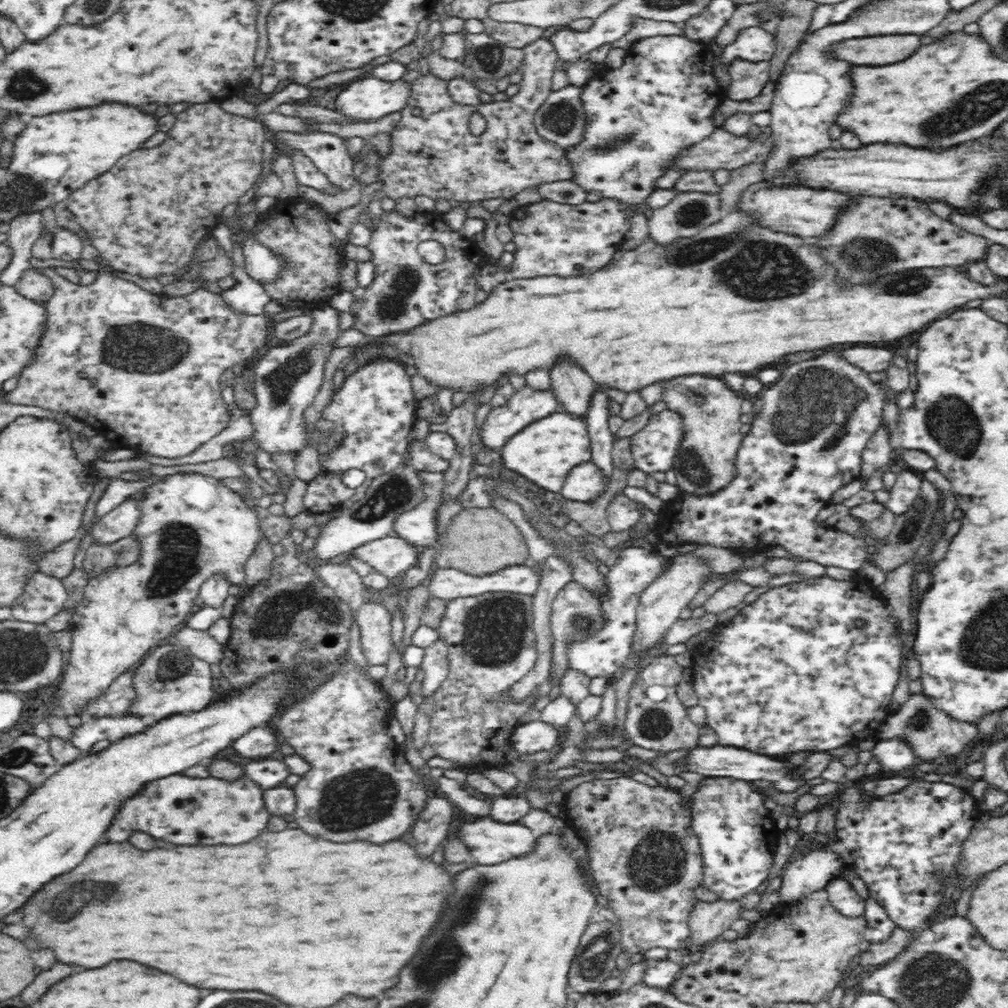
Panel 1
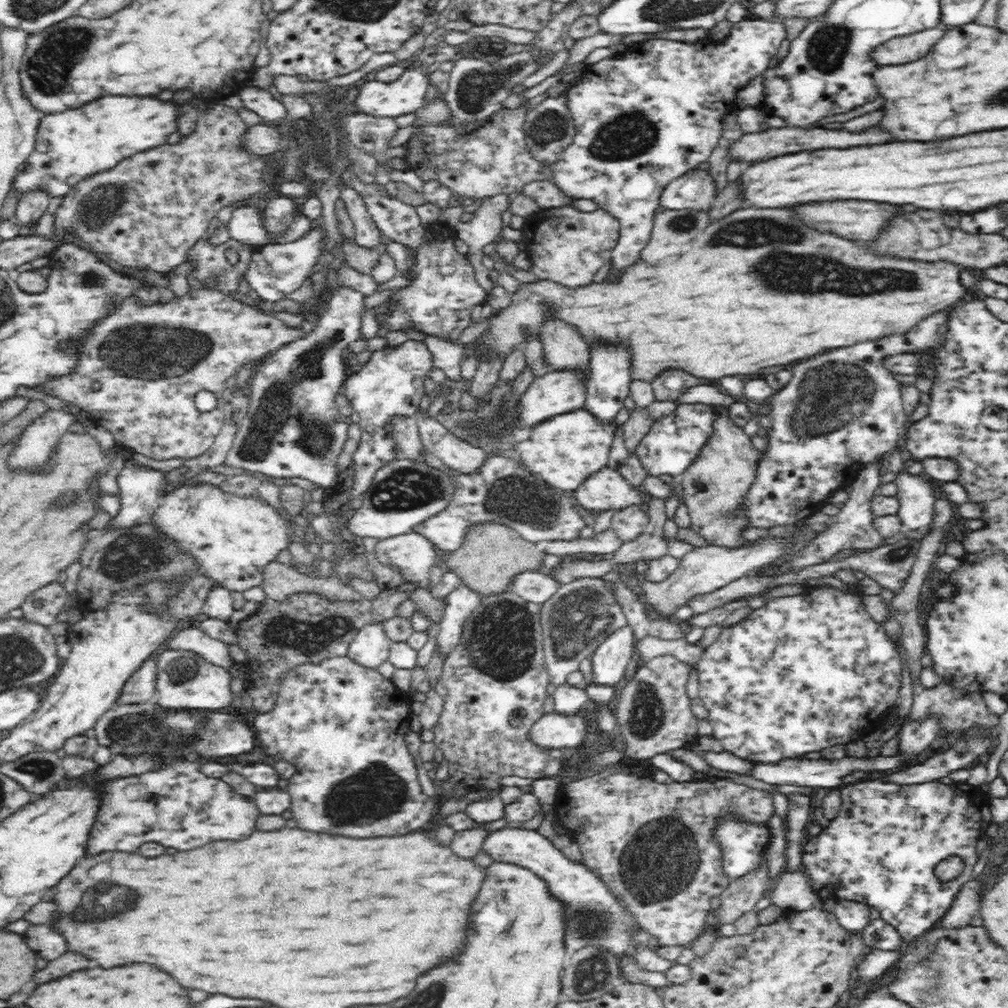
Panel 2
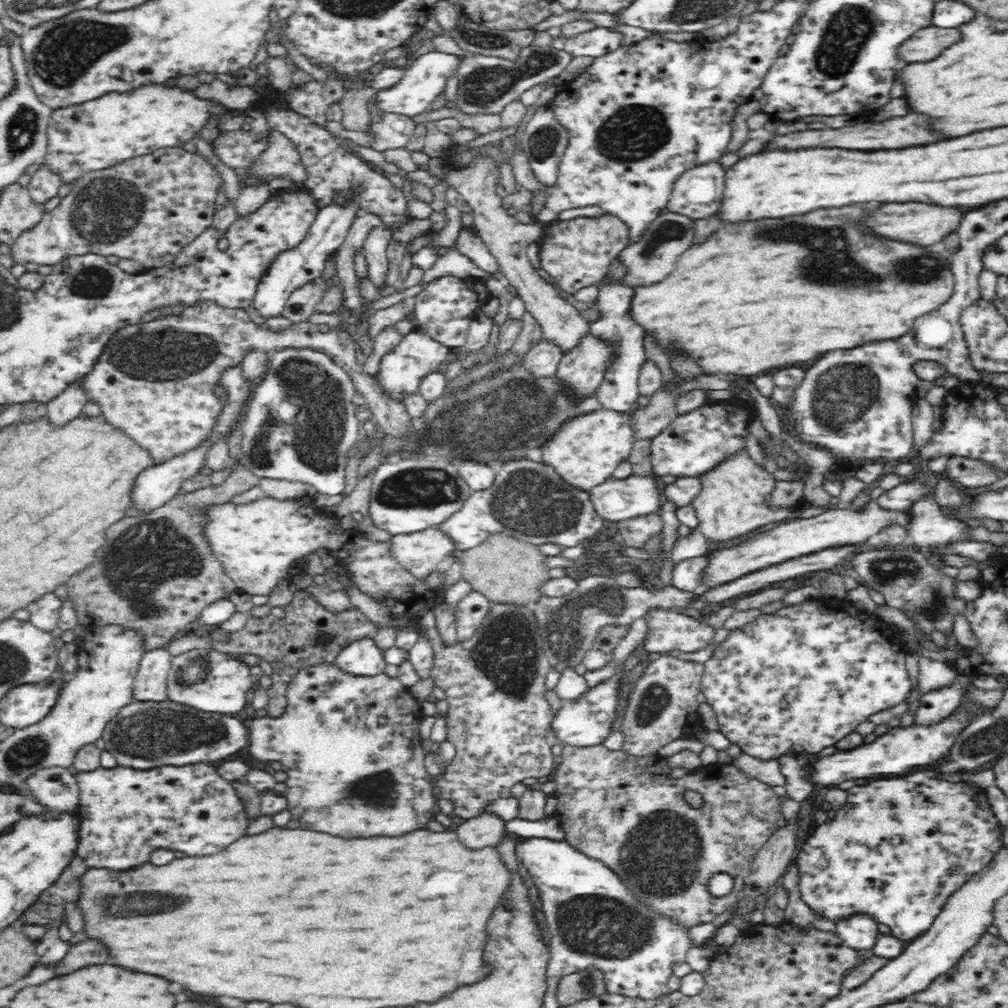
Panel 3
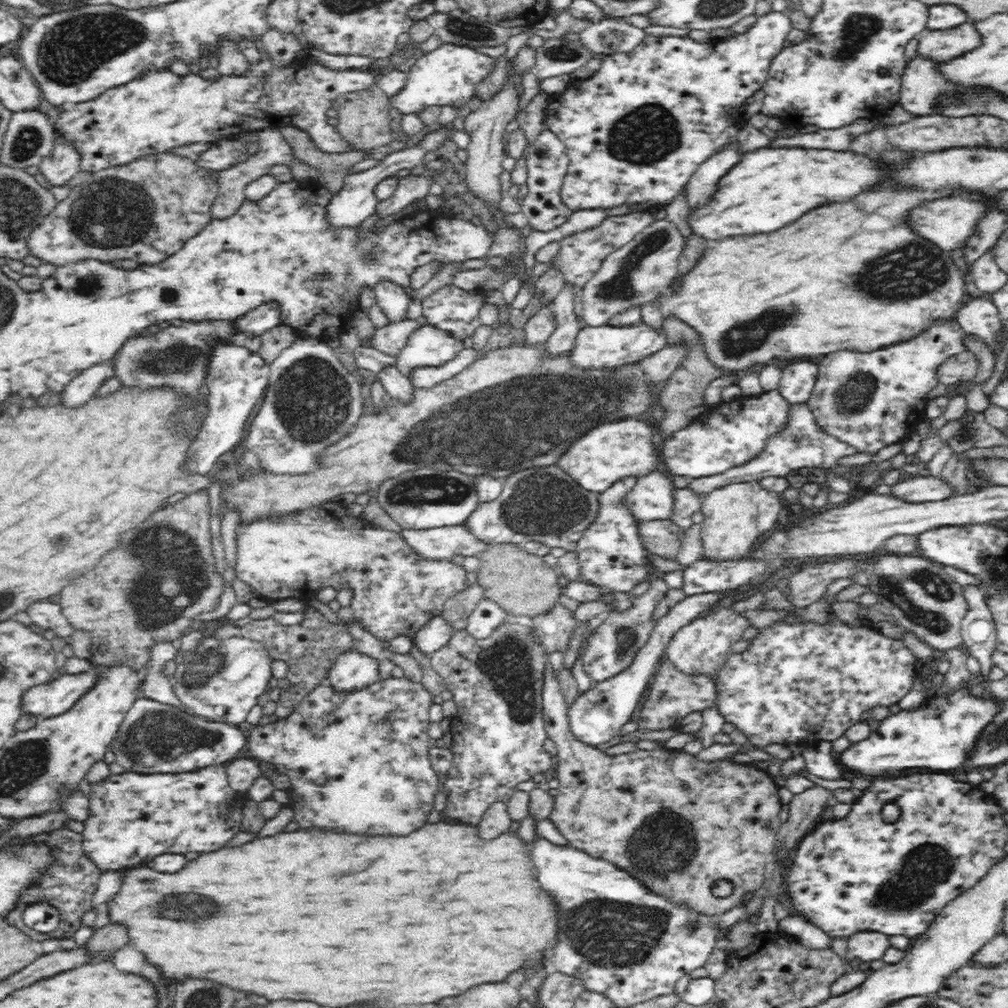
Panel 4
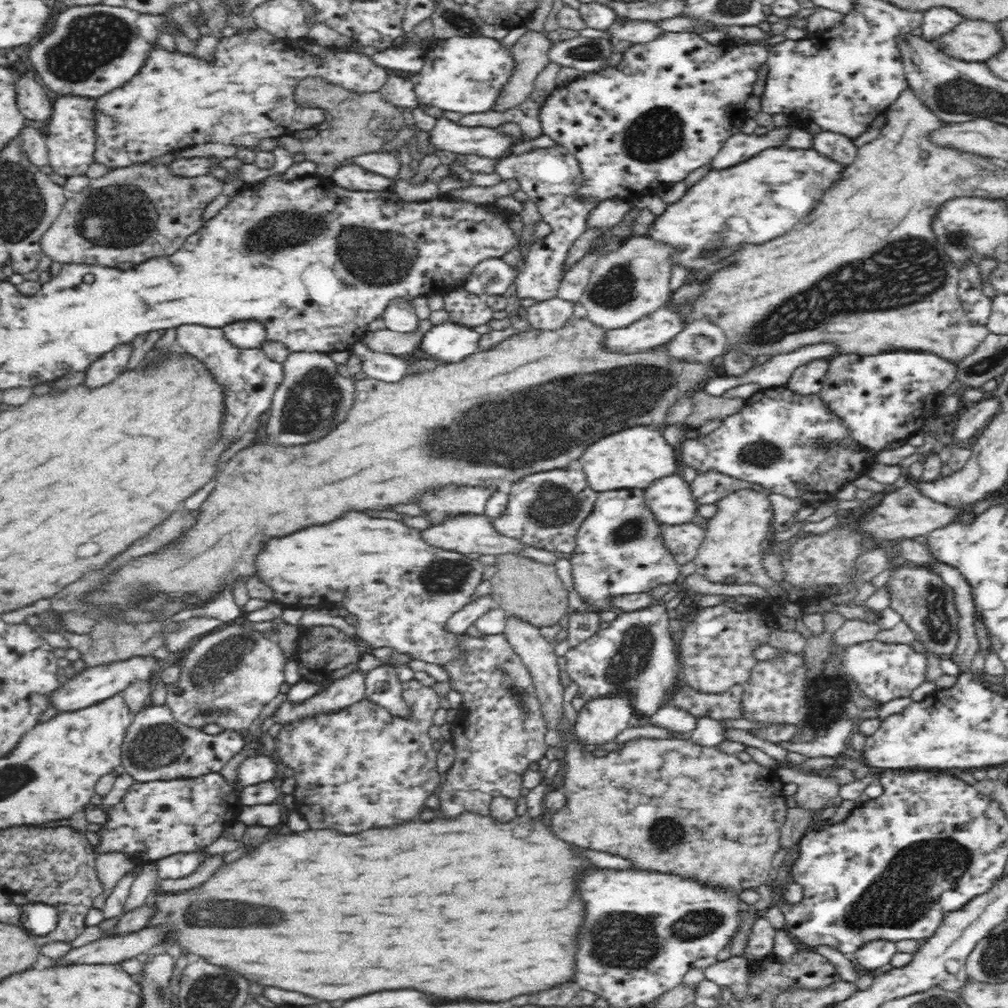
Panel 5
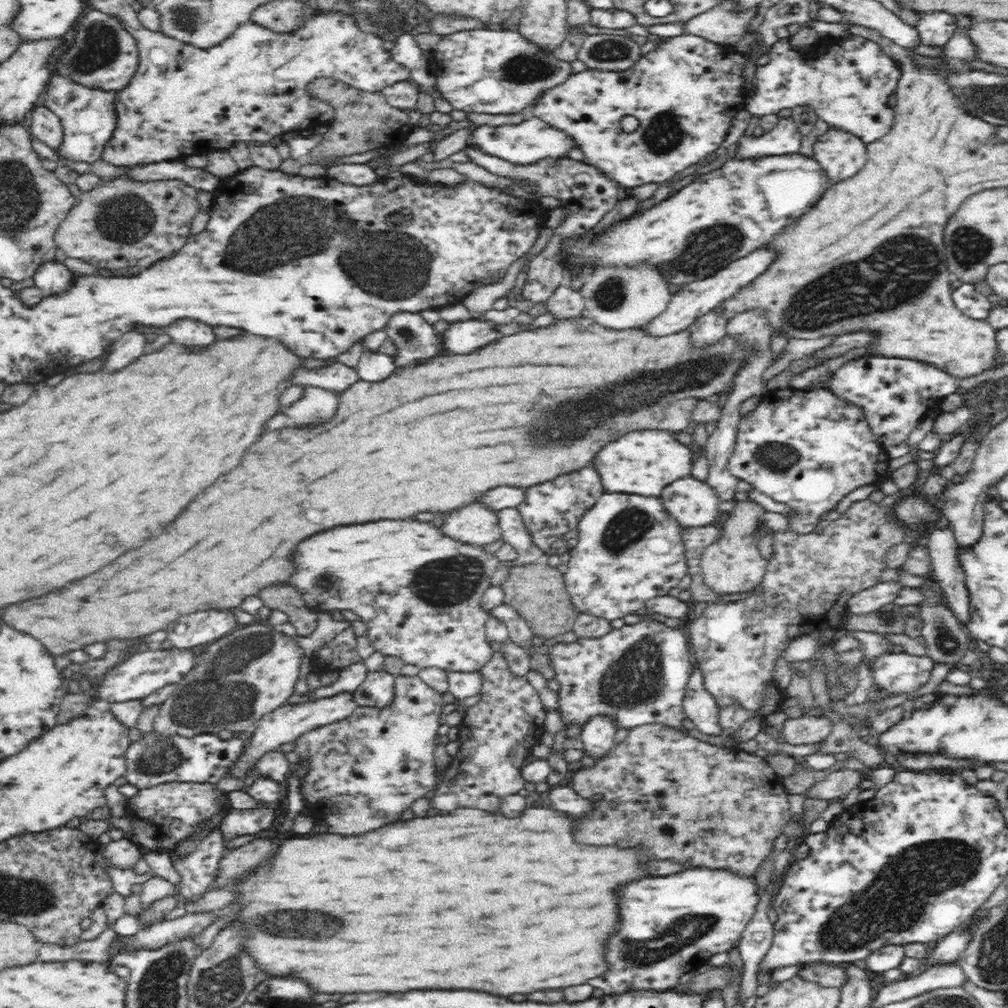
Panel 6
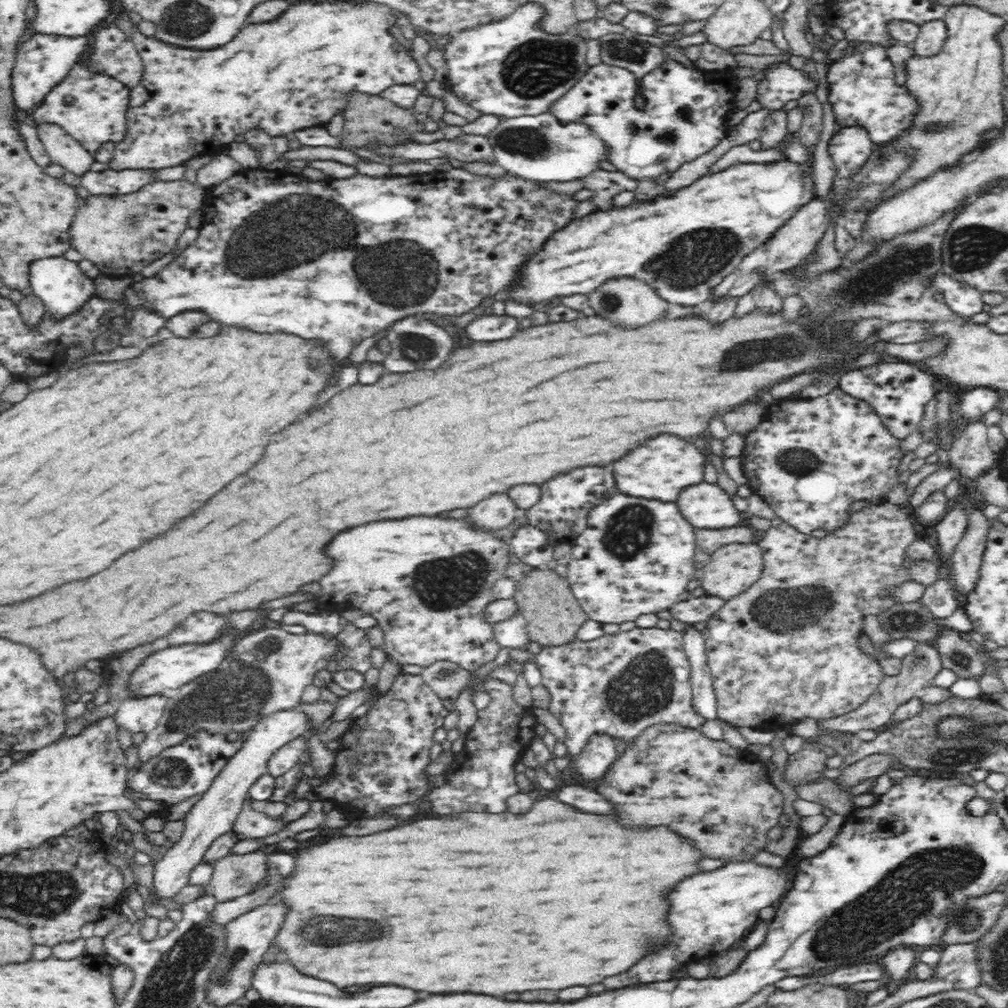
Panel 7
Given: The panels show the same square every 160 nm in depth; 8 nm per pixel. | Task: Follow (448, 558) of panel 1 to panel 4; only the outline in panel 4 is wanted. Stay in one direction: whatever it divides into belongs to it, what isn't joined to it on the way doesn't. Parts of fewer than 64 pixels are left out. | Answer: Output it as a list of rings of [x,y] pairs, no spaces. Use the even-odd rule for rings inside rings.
[[[494,543],[476,558],[480,560],[477,583],[482,586],[486,598],[498,603],[507,613],[536,618],[548,614],[556,602],[563,599],[557,569],[546,564],[541,556],[528,554],[521,545]]]

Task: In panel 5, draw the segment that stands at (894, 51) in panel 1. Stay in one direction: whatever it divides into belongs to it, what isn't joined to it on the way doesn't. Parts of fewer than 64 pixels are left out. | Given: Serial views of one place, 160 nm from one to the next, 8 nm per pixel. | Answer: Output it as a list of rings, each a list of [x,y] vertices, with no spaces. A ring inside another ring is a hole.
[[[964,20],[937,41],[944,54],[973,63],[984,63],[1006,48],[1000,24],[986,20]]]

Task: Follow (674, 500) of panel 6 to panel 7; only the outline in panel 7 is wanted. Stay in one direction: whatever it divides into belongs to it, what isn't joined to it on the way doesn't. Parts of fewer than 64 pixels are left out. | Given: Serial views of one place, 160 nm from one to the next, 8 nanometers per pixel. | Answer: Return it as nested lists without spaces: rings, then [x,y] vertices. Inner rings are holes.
[[[698,484],[682,492],[678,508],[696,528],[724,529],[743,523],[740,510],[736,510],[732,496],[716,484]]]

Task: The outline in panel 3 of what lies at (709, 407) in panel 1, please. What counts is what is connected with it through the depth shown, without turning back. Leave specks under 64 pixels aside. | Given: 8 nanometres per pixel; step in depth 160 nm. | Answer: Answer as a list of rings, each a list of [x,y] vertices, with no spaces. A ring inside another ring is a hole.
[[[746,450],[732,456],[700,478],[704,482],[704,489],[691,504],[699,522],[696,529],[710,542],[732,542],[772,522],[780,522],[786,518],[799,519],[804,510],[813,506],[805,496],[788,506],[768,503],[768,498],[776,489],[777,480],[764,467],[754,463]]]

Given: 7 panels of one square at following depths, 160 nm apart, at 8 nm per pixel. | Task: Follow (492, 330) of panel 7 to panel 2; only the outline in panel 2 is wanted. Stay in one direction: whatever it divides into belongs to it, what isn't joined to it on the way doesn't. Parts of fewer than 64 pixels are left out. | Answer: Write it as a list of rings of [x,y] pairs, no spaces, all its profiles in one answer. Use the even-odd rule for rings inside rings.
[[[405,340],[397,347],[384,347],[373,352],[370,360],[355,374],[349,374],[343,394],[348,398],[352,408],[359,414],[359,428],[361,440],[352,456],[352,470],[354,470],[354,486],[332,490],[330,496],[341,504],[354,497],[367,493],[374,480],[375,472],[387,462],[400,457],[395,448],[395,440],[391,433],[390,419],[394,415],[414,416],[420,400],[426,394],[424,380],[428,378],[430,370],[434,368],[432,353],[424,342]]]

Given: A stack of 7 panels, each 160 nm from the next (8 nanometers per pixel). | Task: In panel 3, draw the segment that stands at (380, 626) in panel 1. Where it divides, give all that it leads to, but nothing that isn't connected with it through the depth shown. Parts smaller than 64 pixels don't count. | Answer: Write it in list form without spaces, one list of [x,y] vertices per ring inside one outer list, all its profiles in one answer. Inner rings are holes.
[[[372,638],[351,642],[337,654],[332,663],[352,676],[374,676],[384,673],[387,665],[383,651],[376,648]]]

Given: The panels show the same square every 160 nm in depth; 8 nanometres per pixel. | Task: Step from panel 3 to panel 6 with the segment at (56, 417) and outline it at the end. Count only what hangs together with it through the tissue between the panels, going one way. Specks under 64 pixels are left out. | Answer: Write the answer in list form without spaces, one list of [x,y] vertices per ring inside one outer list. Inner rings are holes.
[[[130,330],[124,332],[116,342],[110,356],[106,358],[106,368],[108,370],[118,370],[130,364],[135,358],[144,354],[144,347],[146,345],[146,330]]]

